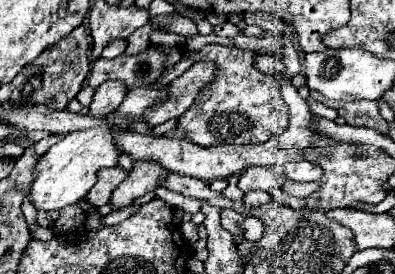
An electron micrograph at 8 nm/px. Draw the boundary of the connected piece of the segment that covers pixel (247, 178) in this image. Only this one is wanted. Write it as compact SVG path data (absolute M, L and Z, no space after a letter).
M246 168L240 176L240 182L238 182L238 188L242 192L250 192L250 190L272 190L278 186L278 180L274 176L274 172L270 168Z

